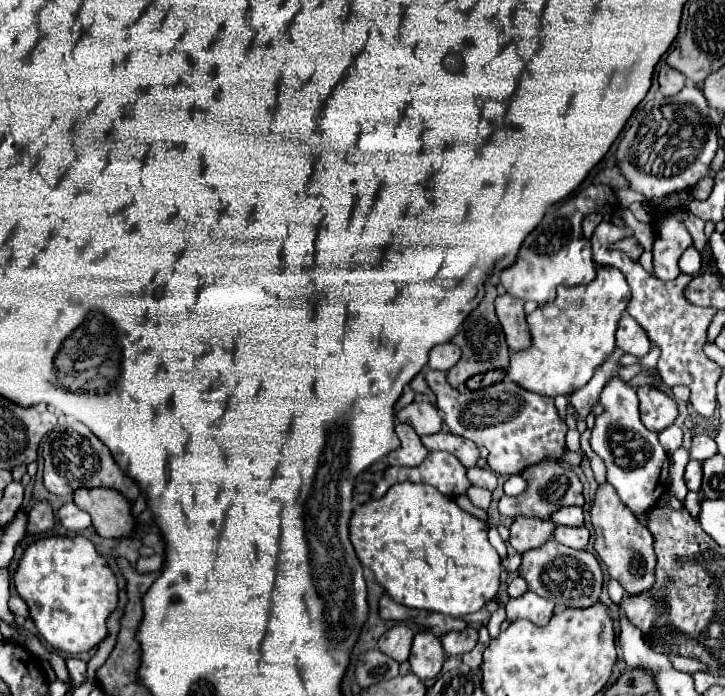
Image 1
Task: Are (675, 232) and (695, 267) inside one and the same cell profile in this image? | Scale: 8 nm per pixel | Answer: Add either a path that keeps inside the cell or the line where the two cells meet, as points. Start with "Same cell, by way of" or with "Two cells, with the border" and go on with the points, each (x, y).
Two cells, with the border (680, 274), (678, 264), (679, 259), (681, 258), (681, 255), (683, 255), (683, 253), (689, 247), (691, 247), (692, 244)

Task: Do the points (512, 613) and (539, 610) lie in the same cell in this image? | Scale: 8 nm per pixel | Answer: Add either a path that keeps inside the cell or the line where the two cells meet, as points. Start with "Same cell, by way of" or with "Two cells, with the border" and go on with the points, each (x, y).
Same cell, by way of (513, 610), (524, 610)

